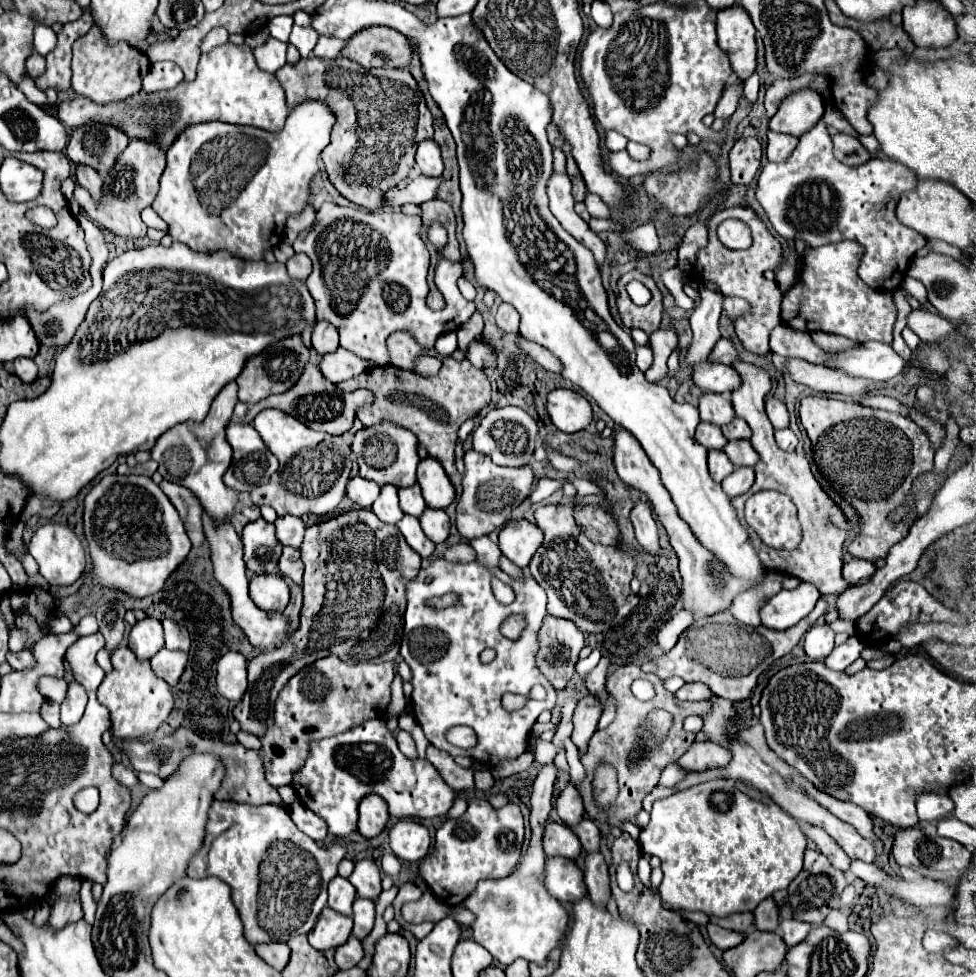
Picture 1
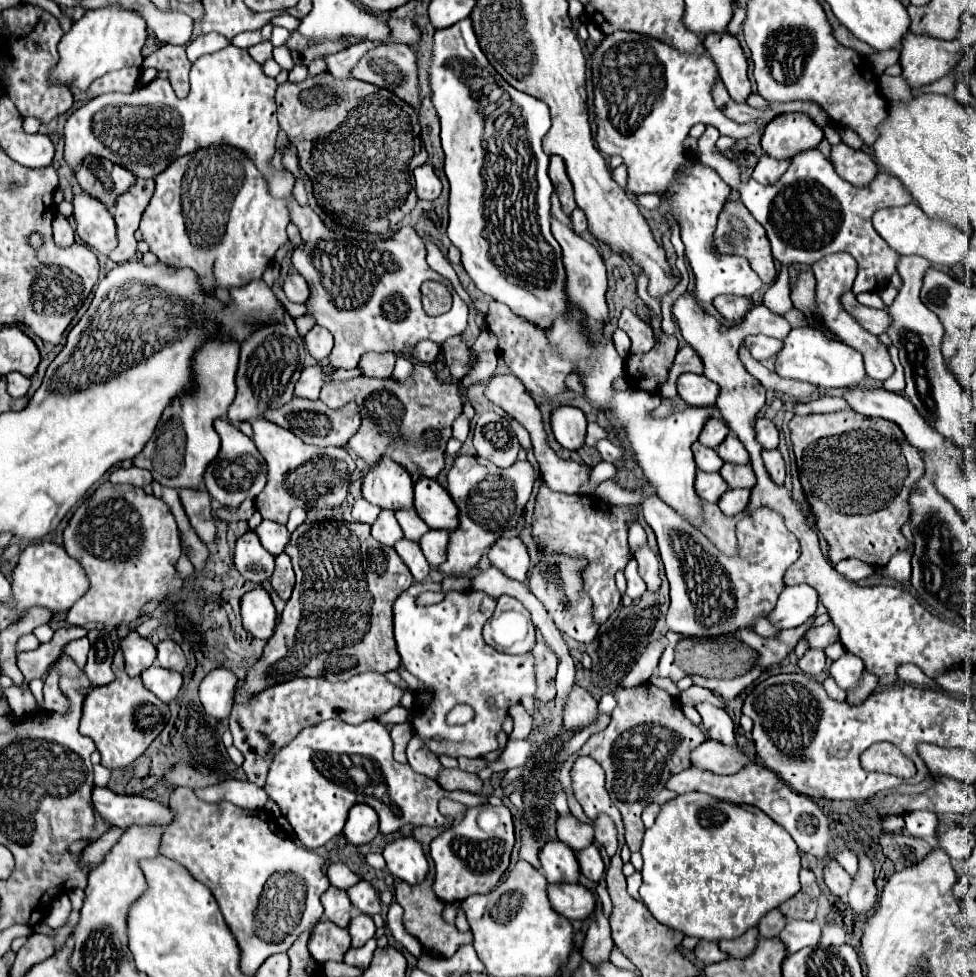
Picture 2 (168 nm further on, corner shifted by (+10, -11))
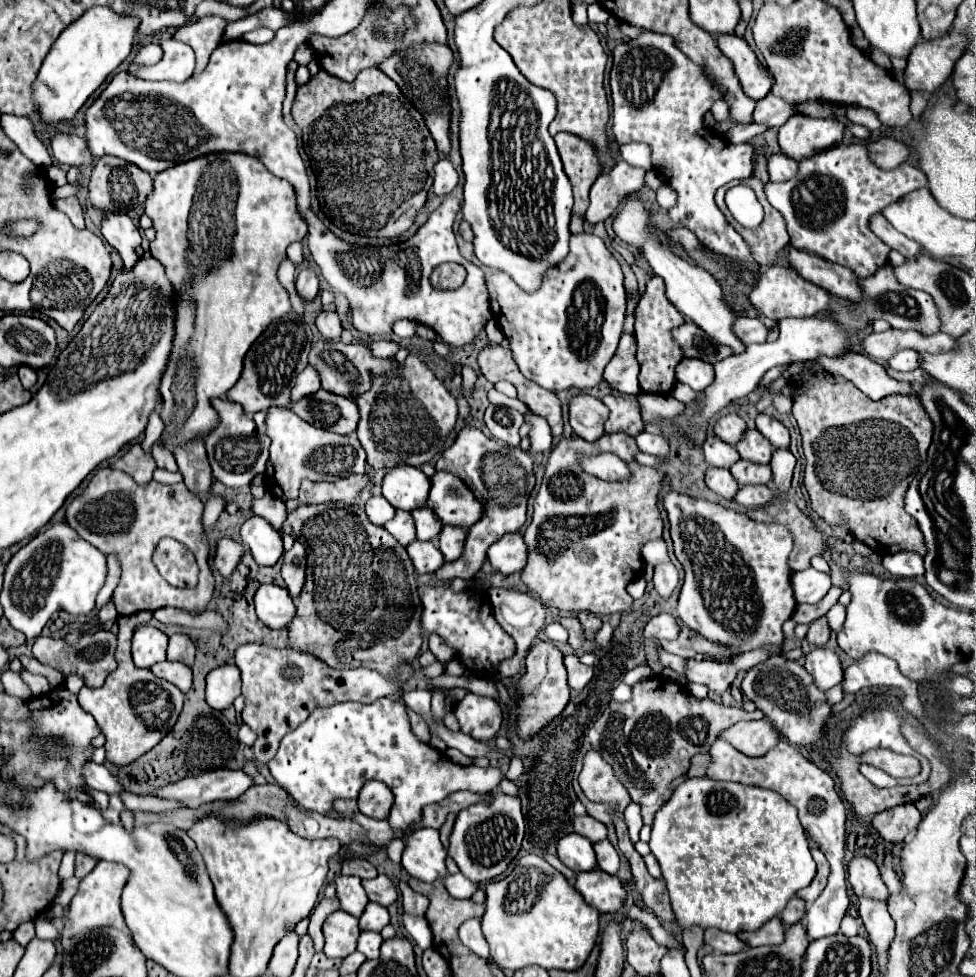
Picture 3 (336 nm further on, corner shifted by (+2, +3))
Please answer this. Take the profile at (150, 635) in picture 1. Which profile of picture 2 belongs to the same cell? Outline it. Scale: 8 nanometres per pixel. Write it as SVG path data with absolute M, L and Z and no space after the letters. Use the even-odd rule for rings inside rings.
M128 632L122 638L120 650L124 652L128 676L140 676L142 670L146 670L148 666L152 666L152 662L156 660L156 648L154 648L154 644L148 638L142 638L136 632Z

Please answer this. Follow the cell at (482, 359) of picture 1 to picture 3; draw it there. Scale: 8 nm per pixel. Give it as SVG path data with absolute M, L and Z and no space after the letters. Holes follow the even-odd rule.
M594 234L572 236L570 252L558 266L550 268L542 286L536 292L522 292L522 288L510 280L510 276L502 270L496 270L488 278L488 290L492 300L492 314L504 336L510 340L510 350L514 352L514 362L520 372L536 382L538 386L560 392L560 390L588 390L602 382L602 372L606 364L612 360L618 348L618 340L624 326L626 316L626 290L622 286L622 270L618 260L610 254L604 242Z

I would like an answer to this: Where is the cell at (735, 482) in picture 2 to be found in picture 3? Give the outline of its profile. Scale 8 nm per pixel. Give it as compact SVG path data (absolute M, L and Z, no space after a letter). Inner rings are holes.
M738 460L738 464L734 464L730 468L734 480L740 486L746 484L768 484L772 480L772 472L770 466L762 466L762 464L750 464L748 460Z

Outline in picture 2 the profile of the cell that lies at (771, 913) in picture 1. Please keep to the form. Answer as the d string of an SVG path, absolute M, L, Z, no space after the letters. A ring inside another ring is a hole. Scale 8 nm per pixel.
M770 910L760 922L758 922L758 932L762 938L774 938L780 934L782 926L786 924L786 918L778 910Z

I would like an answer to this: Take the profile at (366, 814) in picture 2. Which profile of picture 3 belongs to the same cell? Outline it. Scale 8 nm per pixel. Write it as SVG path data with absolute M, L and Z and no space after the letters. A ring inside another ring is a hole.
M366 782L358 796L358 810L370 818L388 818L394 794L384 782Z

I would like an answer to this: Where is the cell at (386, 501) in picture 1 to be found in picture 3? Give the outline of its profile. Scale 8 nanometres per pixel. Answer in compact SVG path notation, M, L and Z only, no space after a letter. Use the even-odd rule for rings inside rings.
M396 512L394 520L390 520L390 524L384 526L404 548L416 540L416 532L414 532L414 520L410 516L410 512Z

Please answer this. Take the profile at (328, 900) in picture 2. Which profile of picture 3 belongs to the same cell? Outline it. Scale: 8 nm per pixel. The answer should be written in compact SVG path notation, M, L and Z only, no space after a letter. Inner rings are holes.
M338 876L336 880L338 898L342 904L342 910L346 910L352 916L362 916L366 904L370 902L366 896L366 890L362 888L360 878L356 876Z

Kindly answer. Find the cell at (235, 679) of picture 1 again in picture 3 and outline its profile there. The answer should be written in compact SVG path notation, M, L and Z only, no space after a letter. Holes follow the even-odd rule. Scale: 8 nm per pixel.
M220 666L206 676L206 702L214 710L226 710L240 696L238 666Z

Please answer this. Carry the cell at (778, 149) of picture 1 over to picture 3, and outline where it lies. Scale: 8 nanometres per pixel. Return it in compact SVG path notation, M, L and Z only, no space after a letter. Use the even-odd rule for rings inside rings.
M774 154L768 160L768 172L770 172L770 182L792 180L798 174L798 162L790 160L784 154Z

